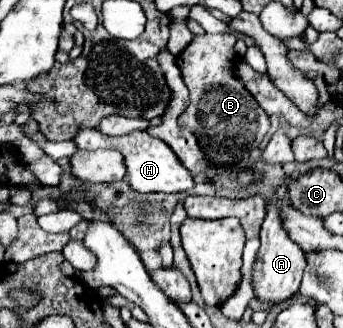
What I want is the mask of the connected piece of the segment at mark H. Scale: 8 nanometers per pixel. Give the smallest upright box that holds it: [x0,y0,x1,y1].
[75,129,195,193]

